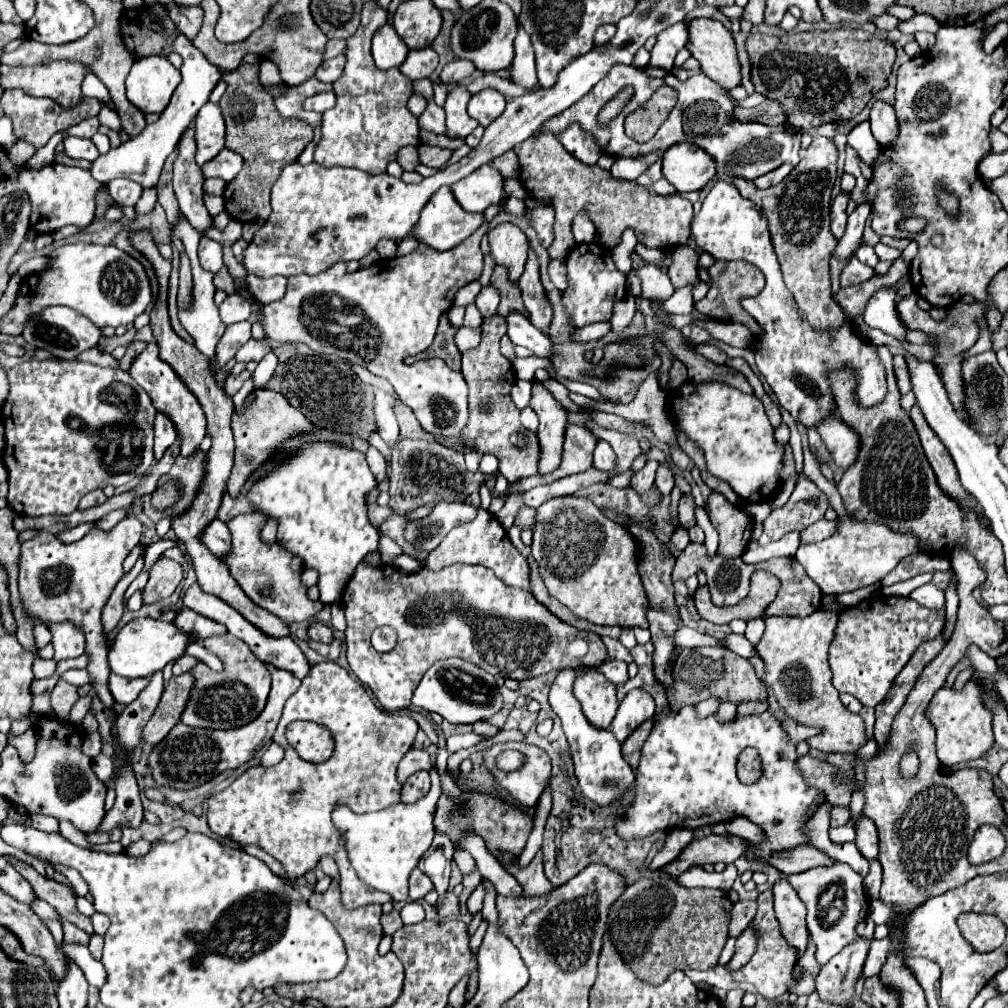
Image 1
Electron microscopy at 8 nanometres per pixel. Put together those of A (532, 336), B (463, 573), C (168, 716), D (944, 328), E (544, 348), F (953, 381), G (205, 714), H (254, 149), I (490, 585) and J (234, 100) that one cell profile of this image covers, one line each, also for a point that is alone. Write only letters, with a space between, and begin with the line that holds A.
A E
B I
C
D F
G
H J

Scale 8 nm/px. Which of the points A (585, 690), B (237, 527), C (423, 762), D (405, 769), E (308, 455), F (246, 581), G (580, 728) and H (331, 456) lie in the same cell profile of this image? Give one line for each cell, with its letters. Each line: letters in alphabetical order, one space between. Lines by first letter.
A
B F
C D
E H
G

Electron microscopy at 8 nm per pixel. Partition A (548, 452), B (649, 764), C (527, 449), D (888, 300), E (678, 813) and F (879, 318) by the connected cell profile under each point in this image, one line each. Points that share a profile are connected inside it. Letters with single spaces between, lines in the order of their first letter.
A
B E
C
D F

